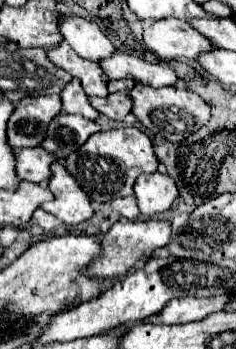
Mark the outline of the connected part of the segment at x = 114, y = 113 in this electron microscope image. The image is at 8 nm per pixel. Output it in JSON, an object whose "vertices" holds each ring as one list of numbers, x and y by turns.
{"vertices":[[125,92,109,94,107,98,91,98,93,108,111,120,121,122,131,112,131,96]]}

